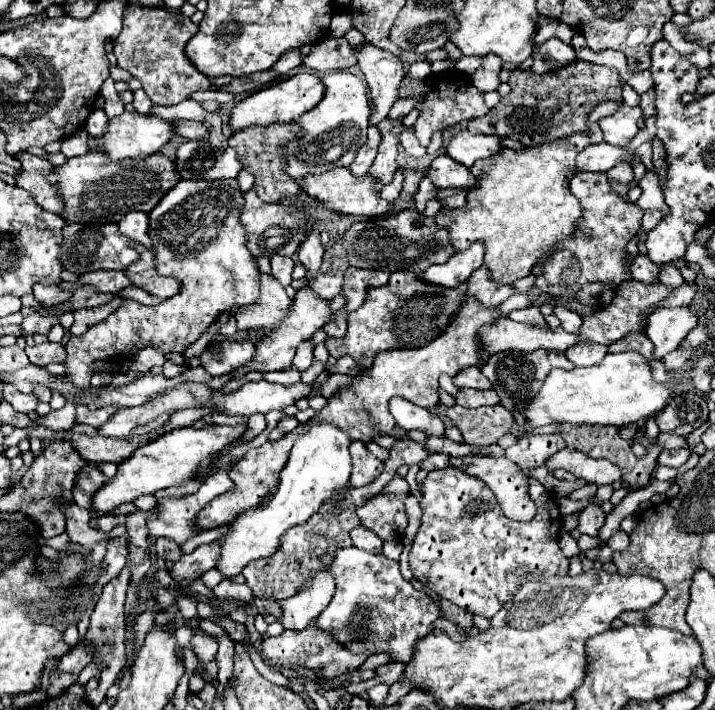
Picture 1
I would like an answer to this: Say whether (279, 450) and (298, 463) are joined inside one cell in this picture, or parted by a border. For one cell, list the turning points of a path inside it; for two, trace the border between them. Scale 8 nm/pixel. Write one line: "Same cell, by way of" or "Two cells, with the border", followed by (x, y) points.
Two cells, with the border (278, 483), (280, 473), (288, 462), (293, 444), (296, 442), (296, 439), (300, 438), (300, 435), (304, 434)

